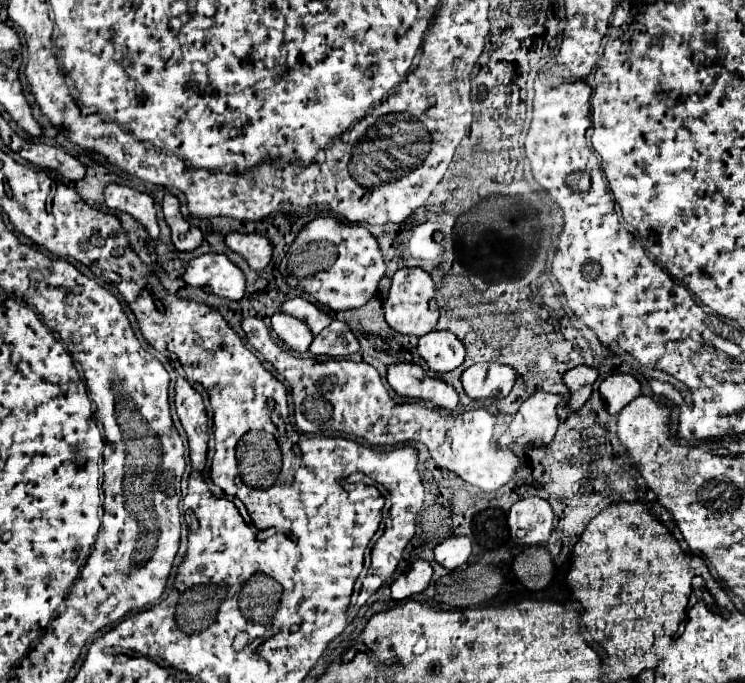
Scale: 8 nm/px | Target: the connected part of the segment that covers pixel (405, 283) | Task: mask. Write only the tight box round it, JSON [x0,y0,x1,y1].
[384,268,438,336]

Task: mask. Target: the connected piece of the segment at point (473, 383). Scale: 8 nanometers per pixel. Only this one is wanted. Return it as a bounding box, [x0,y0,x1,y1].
[460,362,516,398]

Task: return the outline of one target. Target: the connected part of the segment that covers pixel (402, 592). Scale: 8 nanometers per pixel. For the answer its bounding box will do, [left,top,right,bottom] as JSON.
[390,560,432,600]

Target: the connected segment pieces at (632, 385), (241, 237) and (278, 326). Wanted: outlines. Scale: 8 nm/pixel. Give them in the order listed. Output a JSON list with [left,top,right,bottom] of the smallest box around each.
[[598,374,640,414],[226,234,272,270],[272,312,312,354]]

